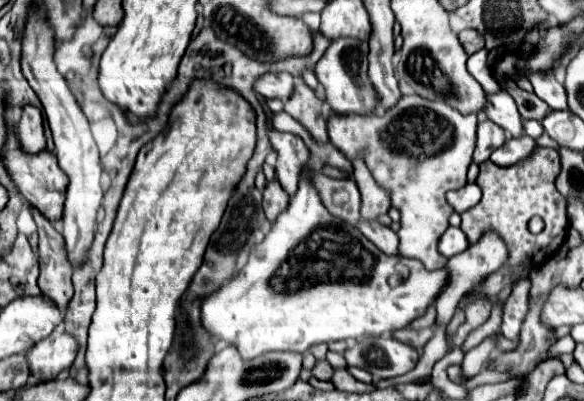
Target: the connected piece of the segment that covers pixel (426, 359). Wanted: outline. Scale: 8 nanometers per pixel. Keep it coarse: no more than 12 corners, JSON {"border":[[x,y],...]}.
{"border":[[435,330],[411,372],[390,379],[389,385],[429,376],[433,364],[447,354],[445,330]]}

